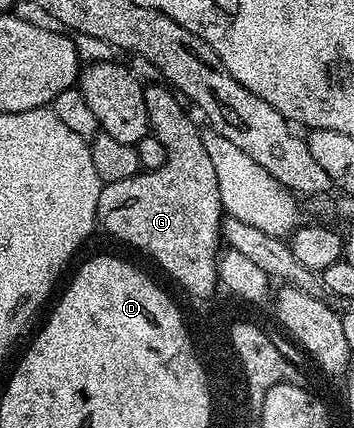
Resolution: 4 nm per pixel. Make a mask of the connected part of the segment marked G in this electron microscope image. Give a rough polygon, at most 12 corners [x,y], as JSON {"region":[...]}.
{"region":[[144,85],[166,163],[96,194],[96,220],[184,293],[212,287],[226,205],[202,129]]}

